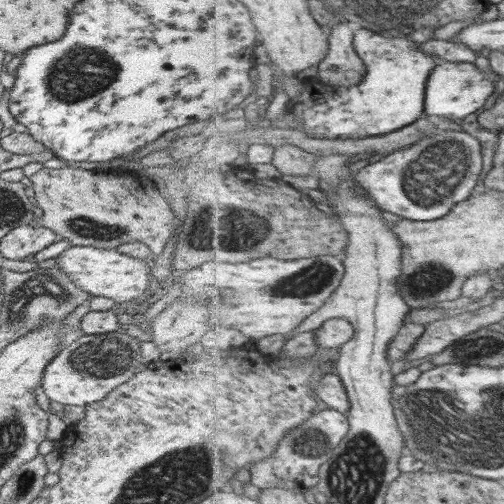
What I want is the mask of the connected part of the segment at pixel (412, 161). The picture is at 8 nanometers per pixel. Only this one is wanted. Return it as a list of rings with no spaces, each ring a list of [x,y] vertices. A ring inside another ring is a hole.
[[[451,130],[443,132],[441,142],[433,142],[435,138],[425,138],[411,148],[402,148],[365,166],[356,174],[356,184],[366,190],[379,208],[401,218],[417,221],[447,216],[457,203],[475,194],[473,188],[483,170],[481,142],[465,131]],[[427,144],[431,146],[427,148]]]

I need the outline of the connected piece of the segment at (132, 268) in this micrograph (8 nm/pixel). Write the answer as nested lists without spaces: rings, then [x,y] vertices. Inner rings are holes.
[[[73,246],[63,250],[56,257],[57,269],[71,281],[72,286],[83,290],[90,296],[103,296],[115,302],[135,300],[145,288],[153,288],[154,282],[149,280],[149,269],[145,258],[135,259],[113,249],[92,248],[90,246]]]

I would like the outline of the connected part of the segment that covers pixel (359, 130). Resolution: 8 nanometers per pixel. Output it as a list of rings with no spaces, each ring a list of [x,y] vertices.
[[[356,27],[354,33],[354,48],[357,55],[366,64],[365,77],[355,86],[337,86],[321,82],[317,78],[301,80],[300,92],[294,100],[294,105],[288,111],[293,111],[294,116],[302,120],[302,128],[309,137],[336,139],[365,139],[366,137],[390,134],[413,124],[421,118],[425,110],[425,86],[429,80],[431,70],[440,64],[439,58],[427,55],[417,50],[417,43],[408,37],[385,37],[371,29]]]

